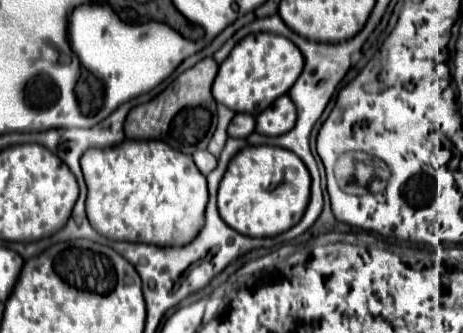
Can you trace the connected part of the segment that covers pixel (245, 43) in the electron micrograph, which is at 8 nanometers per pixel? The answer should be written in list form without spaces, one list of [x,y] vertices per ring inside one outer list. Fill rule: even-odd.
[[[268,32],[250,34],[242,38],[234,46],[230,56],[220,64],[218,76],[212,84],[212,96],[216,102],[228,106],[234,112],[246,112],[258,116],[278,96],[286,94],[292,88],[302,68],[304,68],[302,52],[298,52],[296,44],[292,44],[284,36]]]

